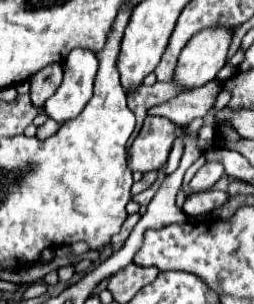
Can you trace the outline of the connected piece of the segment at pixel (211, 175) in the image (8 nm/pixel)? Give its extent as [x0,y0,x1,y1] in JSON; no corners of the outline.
[190,162,224,192]

